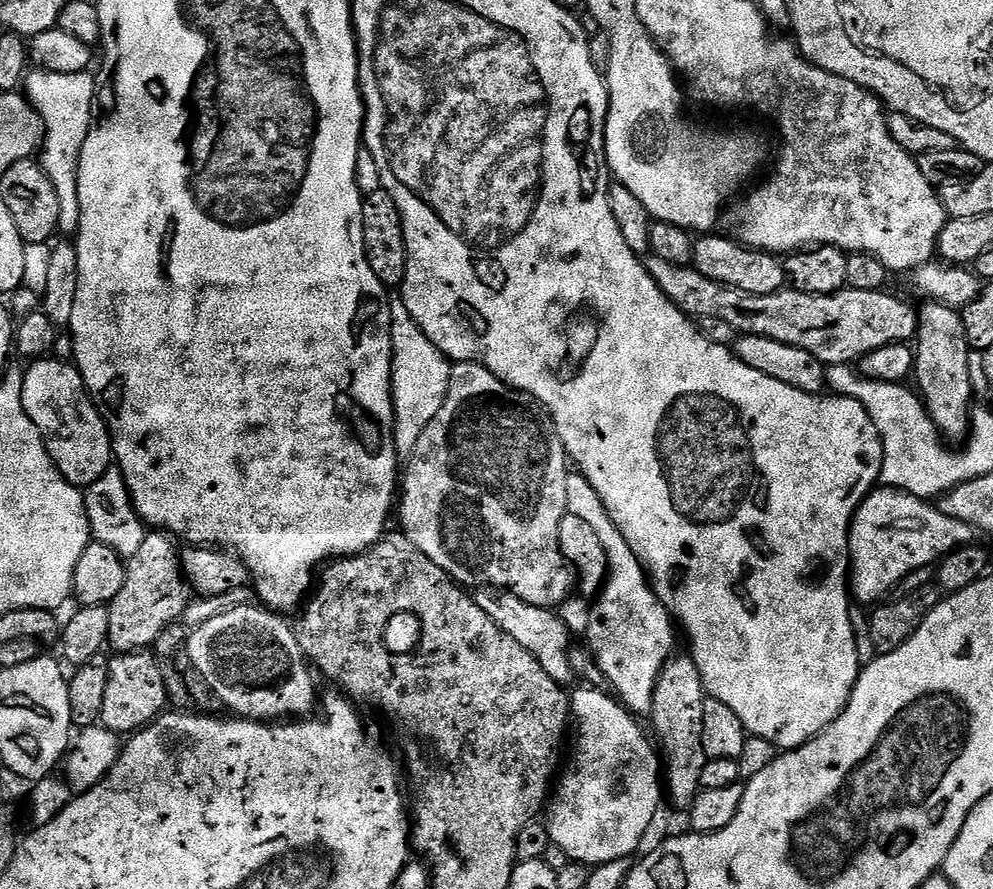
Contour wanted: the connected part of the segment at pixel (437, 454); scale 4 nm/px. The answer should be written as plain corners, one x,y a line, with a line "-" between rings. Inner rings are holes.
456,362
452,364
452,373
450,374
450,382
448,383
448,393
442,402
442,410
438,410
438,414
434,414
434,418
430,418
430,426
426,426
426,430
422,430
422,438
418,438
418,446
414,446
414,450
406,457
406,463
402,468
402,487
398,492
398,516
400,512
400,524
404,535
410,538
410,542
414,542
414,546
418,546
418,550
422,550
422,554
426,554
426,558
430,558
430,562
434,562
434,566
438,566
444,571
451,580
455,580
457,585
468,586
464,584
473,584
473,589
484,590
503,590
512,592
518,598
522,598
522,602
530,602
530,606
538,606
539,608
555,609
555,604
560,604
568,595
571,594
572,588
574,592
574,572
567,560
564,559
564,552
560,549
560,527
565,516
568,515
568,507
566,506
566,482
570,475
570,457
564,450
564,443
560,440
560,436
556,433
556,426
552,422
551,416
548,415
543,404
539,404
530,394
519,392
511,384
502,382
489,368
483,368
480,364
470,364
467,362

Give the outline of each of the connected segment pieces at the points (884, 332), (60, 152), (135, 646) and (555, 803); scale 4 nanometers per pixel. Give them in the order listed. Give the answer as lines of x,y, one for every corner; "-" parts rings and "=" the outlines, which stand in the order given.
649,255
646,263
648,273
658,282
662,294
678,306
687,316
697,321
702,318
719,318
727,325
733,326
740,336
765,336
774,338
774,342
786,342
786,346
798,346
802,350
810,350
814,358
821,360
823,364
850,364
855,365
870,350
878,350
882,346
891,344
908,344
915,337
918,327
918,312
911,308
904,300
891,296
888,290
875,292
874,290
854,290
845,286
841,292
832,296
815,296
814,294
802,294
795,290
785,290
774,294
746,294
746,290
731,288
725,284
714,282
706,278
695,267
670,266
670,262
662,262
662,258
=
43,70
29,71
23,91
37,113
44,120
44,141
38,152
38,163
44,169
58,194
60,211
59,231
75,233
80,227
80,203
78,202
78,166
82,146
88,131
94,126
92,103
96,100
96,80
91,71
78,74
54,74
=
152,530
145,535
142,546
127,557
124,573
126,582
118,590
118,598
107,605
110,630
107,647
116,654
143,652
155,645
158,634
183,617
190,599
188,581
180,566
177,541
163,530
=
580,688
576,693
571,693
576,749
572,752
572,765
563,769
546,808
546,823
553,845
561,848
569,861
589,866
614,862
624,856
631,857
646,834
654,812
662,804
661,757
653,741
648,741
643,730
636,725
637,717
619,699
609,696
596,688

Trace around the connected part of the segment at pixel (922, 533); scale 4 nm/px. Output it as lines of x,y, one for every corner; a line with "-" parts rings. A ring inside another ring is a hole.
877,487
860,503
860,509
853,514
852,527
848,530
851,595
855,599
857,596
861,600
857,600
861,605
869,606
868,604
872,603
875,605
883,601
912,571
922,566
936,564
957,548
971,545
975,541
972,539
977,539
977,536
975,528
971,528
966,522
958,522
958,518
950,518
940,511
935,503
899,492
896,488

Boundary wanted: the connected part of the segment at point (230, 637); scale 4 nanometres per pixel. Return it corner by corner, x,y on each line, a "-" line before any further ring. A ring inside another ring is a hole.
239,604
237,608
226,610
210,622
195,625
188,634
190,658
194,658
194,666
202,673
202,678
211,686
221,705
233,708
235,715
249,720
280,722
285,718
300,718
312,707
317,707
316,684
312,681
313,669
305,660
302,650
296,641
296,634
291,623
287,624
283,615
269,610
267,607
256,608
252,604

